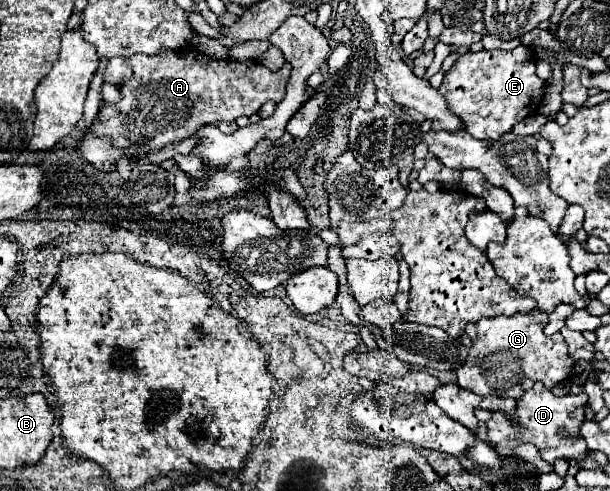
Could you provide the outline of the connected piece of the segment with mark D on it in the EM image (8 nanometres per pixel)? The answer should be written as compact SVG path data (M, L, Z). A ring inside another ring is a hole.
M536 382L520 400L516 408L518 424L512 424L502 412L494 412L492 420L486 422L488 426L488 442L494 446L518 446L520 442L532 442L540 448L540 454L546 462L554 464L556 460L574 460L578 462L588 454L584 438L576 438L580 424L584 422L584 406L588 404L588 394L578 396L554 396L550 390L544 388L542 382ZM560 430L566 430L566 436L560 436Z

